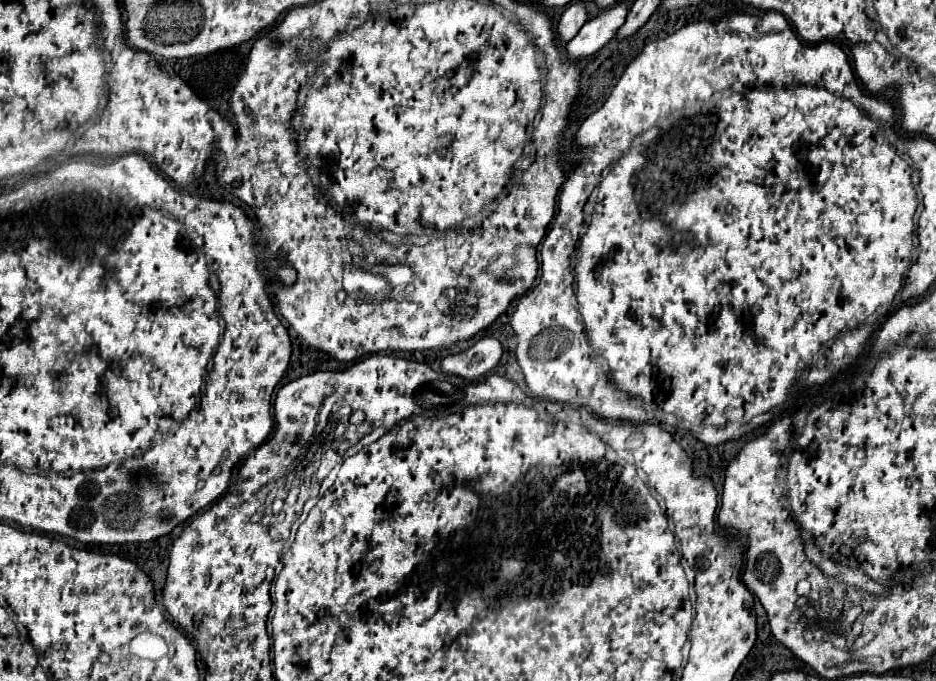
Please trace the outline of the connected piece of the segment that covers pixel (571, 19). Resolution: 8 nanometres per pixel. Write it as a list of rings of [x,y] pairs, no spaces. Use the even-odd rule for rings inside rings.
[[[572,3],[560,17],[558,23],[558,33],[562,41],[570,41],[572,37],[576,37],[576,33],[580,31],[580,27],[586,23],[588,19],[588,9],[584,3]]]

